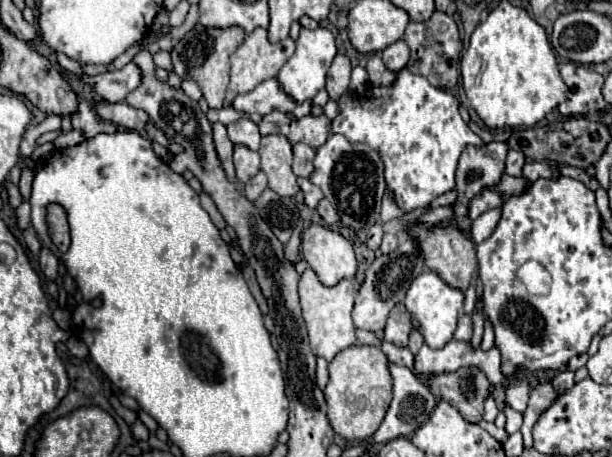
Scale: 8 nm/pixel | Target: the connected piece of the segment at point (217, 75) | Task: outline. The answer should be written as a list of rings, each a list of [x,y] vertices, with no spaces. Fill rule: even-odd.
[[[197,24],[189,34],[185,34],[173,48],[171,58],[173,58],[173,70],[183,76],[183,78],[193,78],[199,82],[203,90],[203,98],[207,100],[209,108],[221,110],[223,100],[227,96],[227,84],[229,84],[229,56],[239,48],[243,42],[245,32],[239,26],[231,28],[205,28]]]

